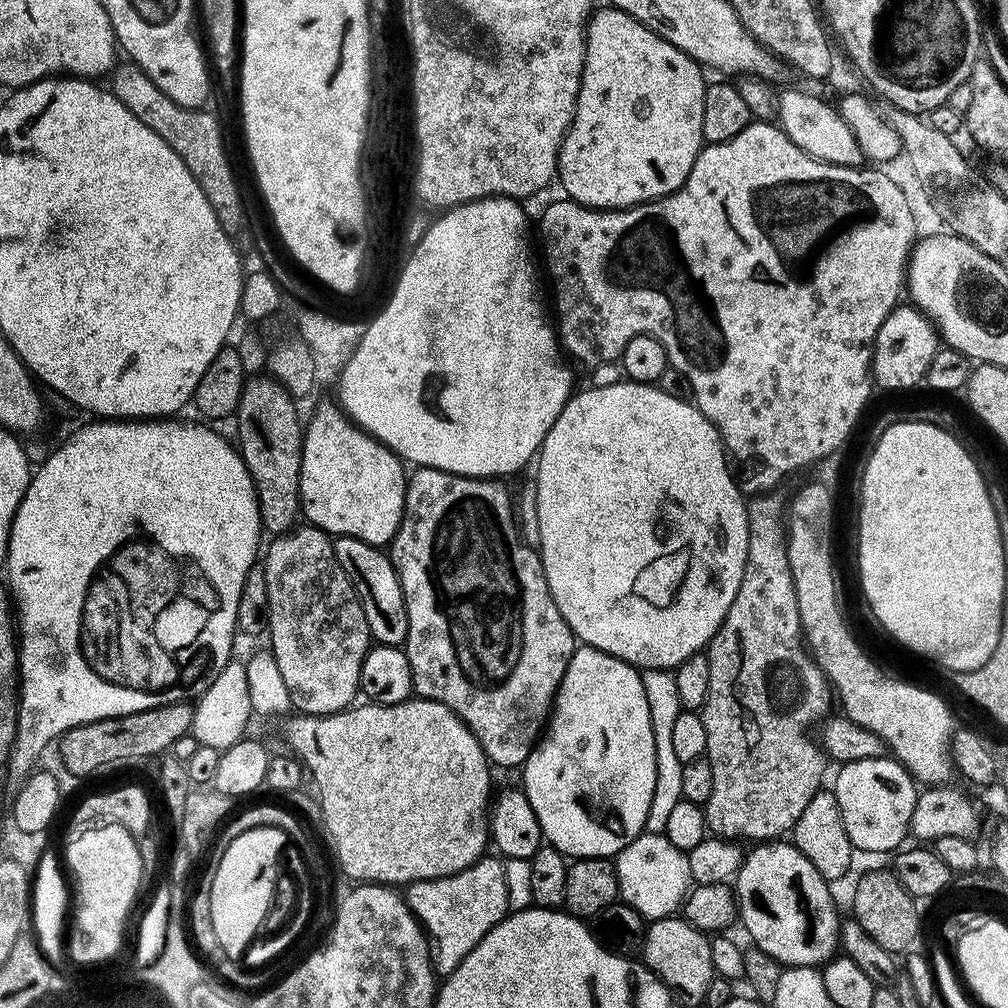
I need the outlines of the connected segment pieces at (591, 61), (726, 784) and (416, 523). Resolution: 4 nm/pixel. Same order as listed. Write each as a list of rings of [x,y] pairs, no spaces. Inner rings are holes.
[[[611,6],[597,7],[588,17],[584,33],[584,69],[574,118],[556,160],[563,195],[585,208],[619,210],[659,200],[679,190],[705,145],[702,106],[706,79],[703,74],[701,65],[678,50],[678,46],[654,34],[654,30],[630,14]]]
[[[756,498],[751,501],[751,515],[748,517],[748,557],[746,558],[746,570],[742,578],[742,586],[738,586],[738,594],[734,594],[734,602],[722,622],[722,626],[716,632],[714,638],[708,644],[706,655],[710,662],[710,681],[707,690],[706,702],[702,709],[704,715],[704,748],[708,751],[708,768],[712,771],[708,798],[704,801],[705,827],[721,839],[748,838],[751,842],[770,842],[779,839],[782,834],[791,833],[798,818],[806,808],[813,795],[819,791],[821,780],[824,776],[824,764],[826,765],[826,753],[819,743],[808,731],[819,725],[833,711],[834,689],[829,683],[824,672],[815,663],[811,653],[806,647],[806,641],[802,635],[800,626],[800,611],[798,610],[798,598],[796,597],[796,583],[792,581],[791,568],[788,565],[787,550],[785,548],[786,528],[772,512],[764,512],[768,508],[767,499]]]
[[[417,467],[413,472],[416,473],[413,476],[411,473],[404,494],[405,514],[390,545],[392,565],[396,577],[400,579],[408,615],[408,633],[402,649],[412,671],[412,691],[419,699],[446,705],[472,731],[474,738],[478,738],[482,750],[497,769],[519,769],[527,762],[529,754],[542,735],[542,729],[549,719],[550,709],[556,698],[556,689],[566,674],[566,666],[578,647],[578,641],[550,594],[539,551],[533,545],[525,543],[520,528],[514,523],[514,504],[513,501],[512,504],[508,501],[508,492],[500,485],[503,483],[492,478],[455,476],[452,472],[443,472],[437,468]]]

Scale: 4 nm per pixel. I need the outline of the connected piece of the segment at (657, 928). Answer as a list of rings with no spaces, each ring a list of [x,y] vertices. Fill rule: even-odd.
[[[670,915],[664,920],[653,920],[647,925],[642,960],[677,997],[685,996],[688,1000],[700,1002],[705,999],[714,977],[710,962],[711,945],[712,941],[705,933],[698,931],[687,920]]]

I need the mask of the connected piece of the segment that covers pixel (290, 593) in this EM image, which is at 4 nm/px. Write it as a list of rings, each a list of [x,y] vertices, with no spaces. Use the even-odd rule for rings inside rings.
[[[296,526],[287,532],[273,535],[269,539],[272,541],[268,544],[268,553],[265,556],[263,553],[262,556],[262,567],[264,577],[266,578],[266,594],[268,595],[268,626],[266,636],[272,639],[270,651],[273,654],[274,661],[278,664],[278,671],[282,674],[282,681],[286,684],[286,690],[289,691],[291,707],[297,713],[306,716],[328,716],[332,712],[344,711],[345,708],[349,707],[357,699],[355,696],[358,696],[358,693],[361,691],[360,674],[362,672],[363,660],[370,649],[370,633],[368,623],[366,622],[366,614],[362,610],[362,602],[358,598],[358,594],[354,590],[346,570],[342,570],[342,566],[334,554],[333,537],[315,526],[300,527]]]

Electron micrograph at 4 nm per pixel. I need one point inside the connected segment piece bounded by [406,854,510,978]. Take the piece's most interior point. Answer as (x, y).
(456, 912)

